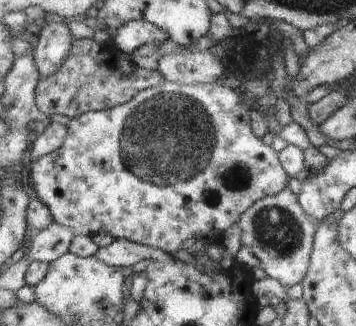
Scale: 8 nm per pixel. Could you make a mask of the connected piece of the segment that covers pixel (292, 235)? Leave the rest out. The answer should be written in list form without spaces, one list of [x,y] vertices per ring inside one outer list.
[[[286,188],[275,196],[266,196],[247,209],[239,219],[243,246],[236,255],[238,264],[262,268],[283,287],[302,284],[310,269],[317,226],[299,204],[298,195]]]

